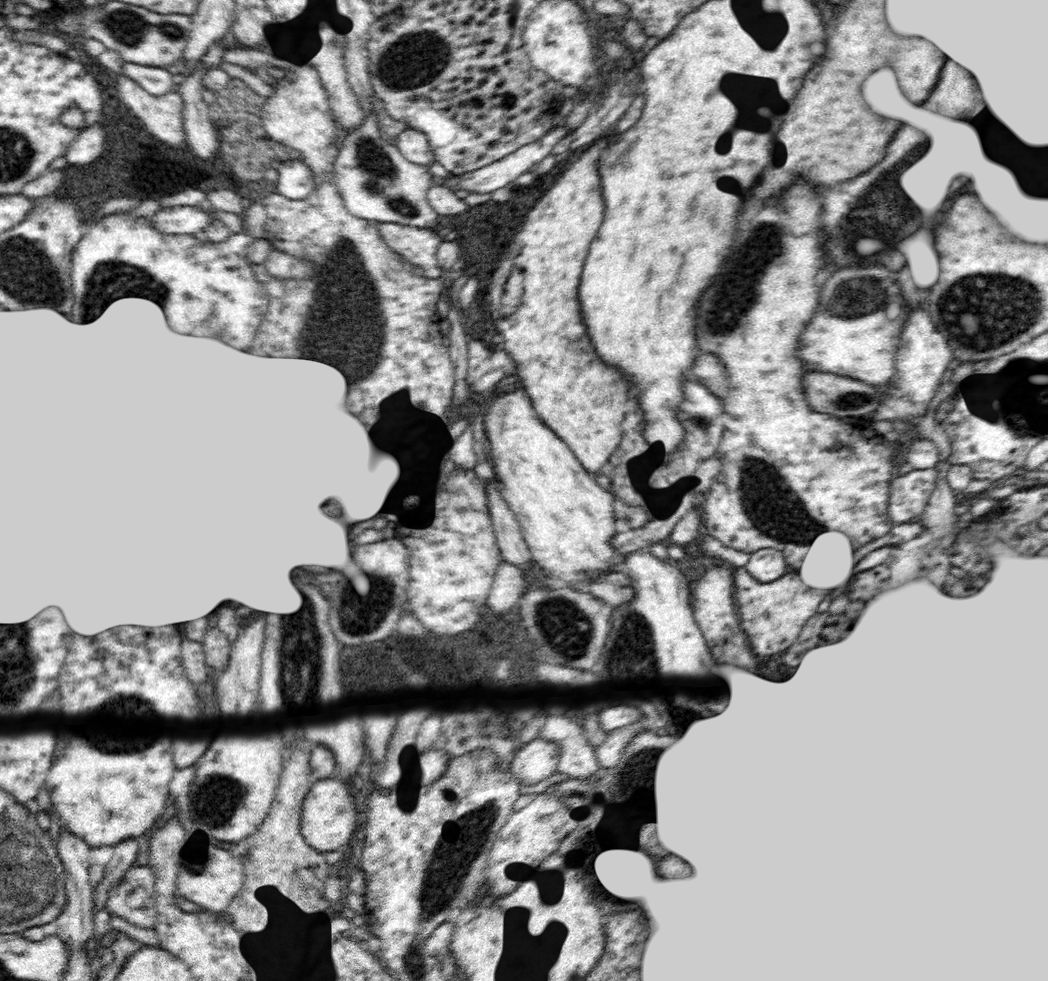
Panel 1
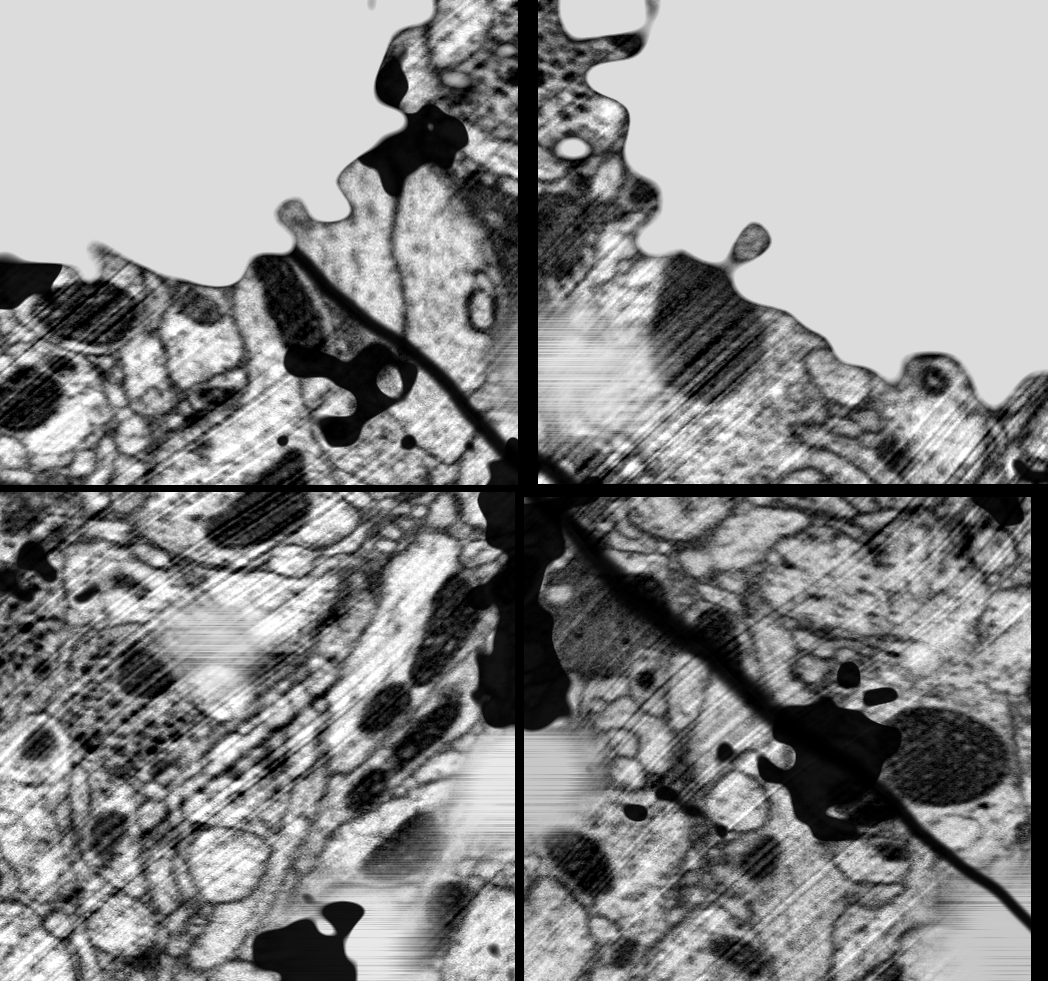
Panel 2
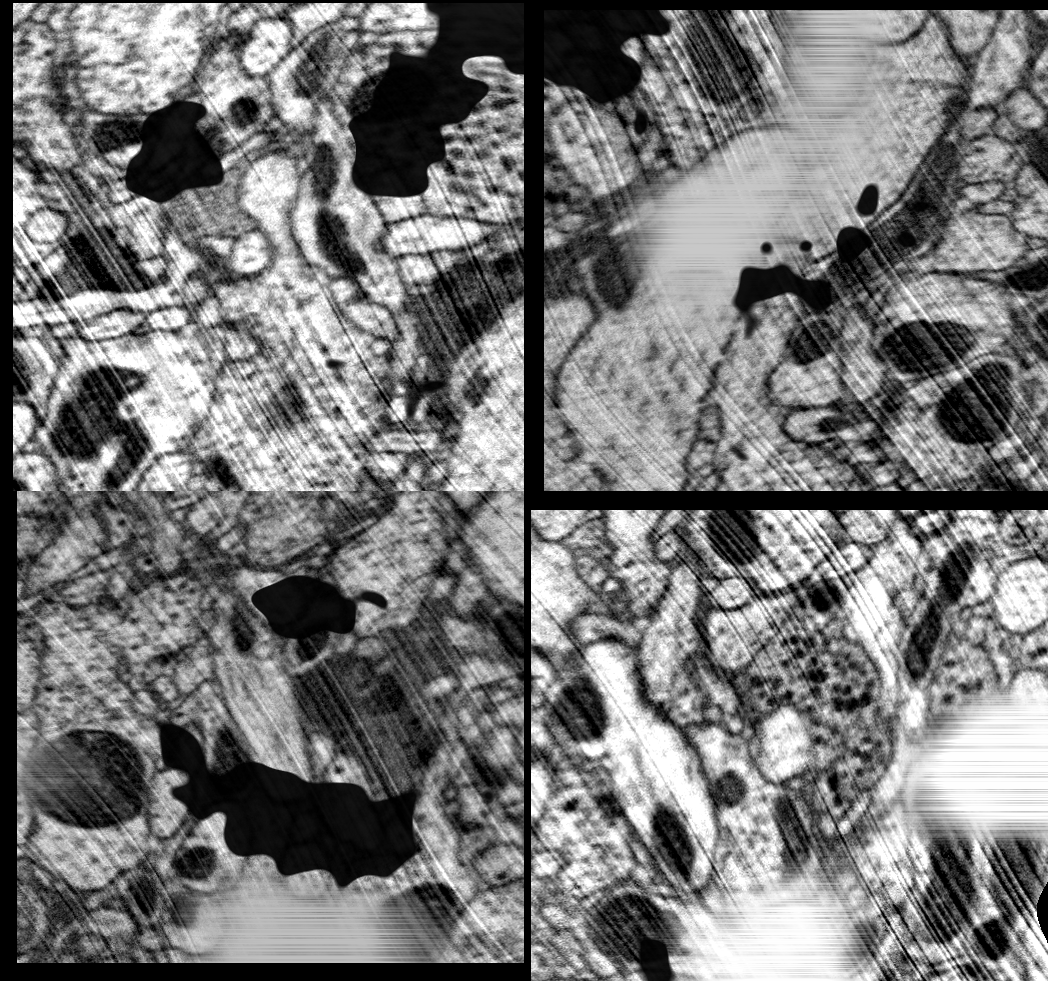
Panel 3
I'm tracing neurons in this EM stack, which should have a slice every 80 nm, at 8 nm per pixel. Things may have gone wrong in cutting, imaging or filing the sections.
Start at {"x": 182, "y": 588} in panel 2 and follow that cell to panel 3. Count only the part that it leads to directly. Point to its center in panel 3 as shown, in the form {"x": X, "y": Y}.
{"x": 875, "y": 609}

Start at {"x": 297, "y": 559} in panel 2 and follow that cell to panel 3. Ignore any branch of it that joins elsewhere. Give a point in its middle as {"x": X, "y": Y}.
{"x": 732, "y": 593}

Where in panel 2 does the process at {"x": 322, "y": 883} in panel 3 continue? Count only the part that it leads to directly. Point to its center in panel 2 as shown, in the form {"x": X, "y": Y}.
{"x": 740, "y": 804}

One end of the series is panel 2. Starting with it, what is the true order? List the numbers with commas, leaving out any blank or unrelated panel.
2, 1, 3

